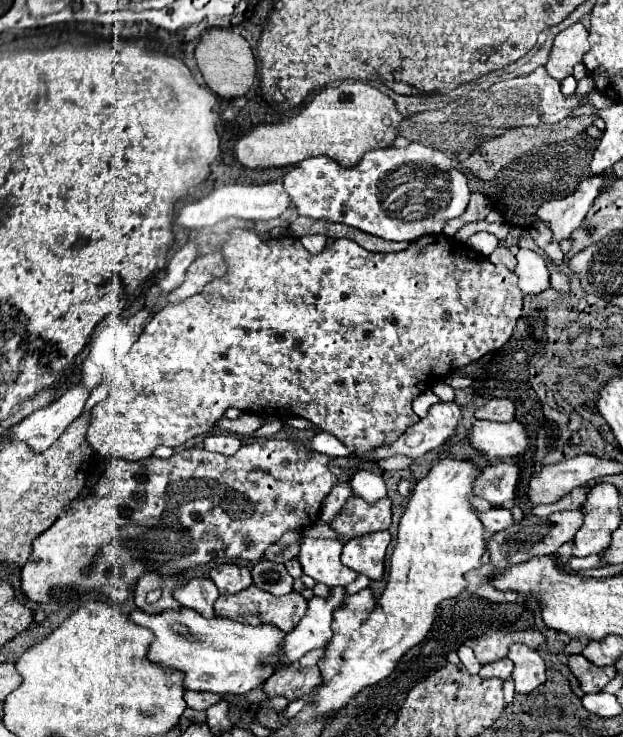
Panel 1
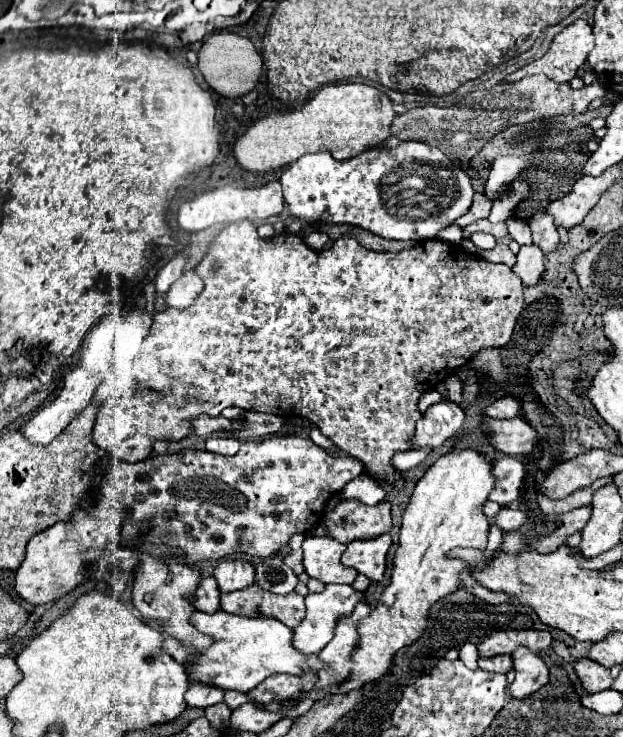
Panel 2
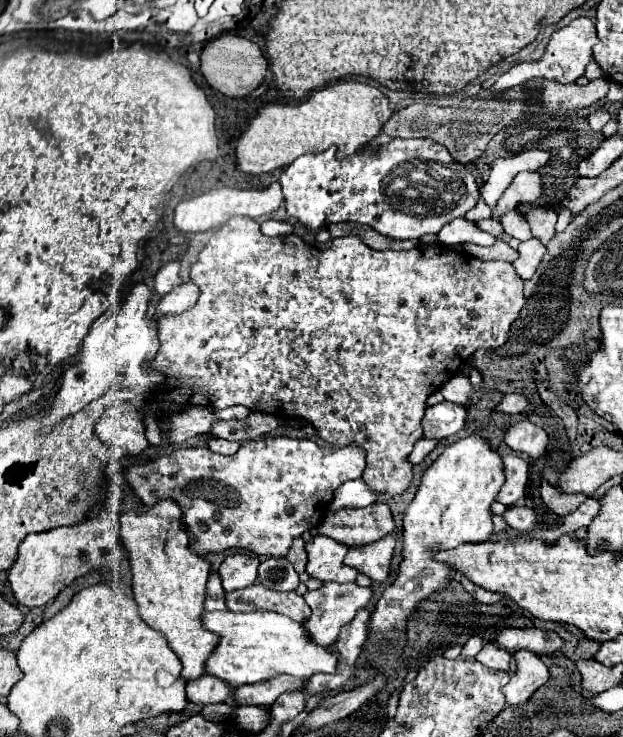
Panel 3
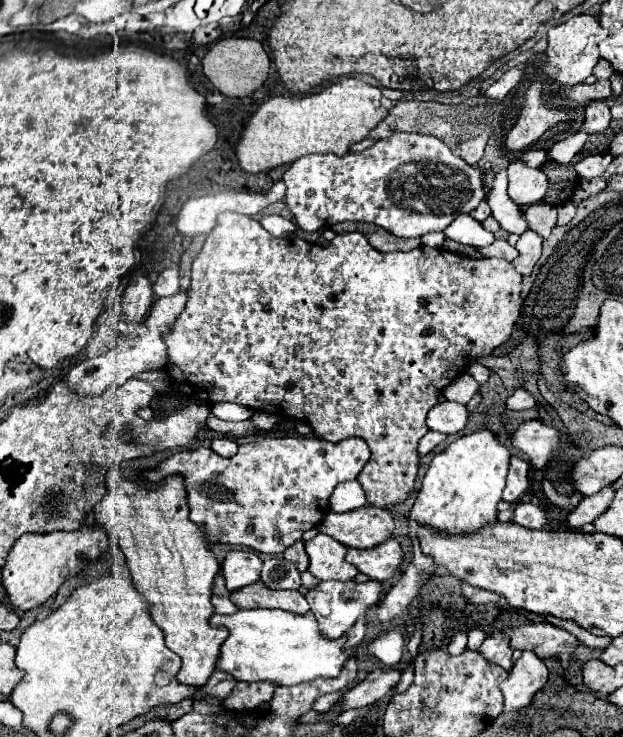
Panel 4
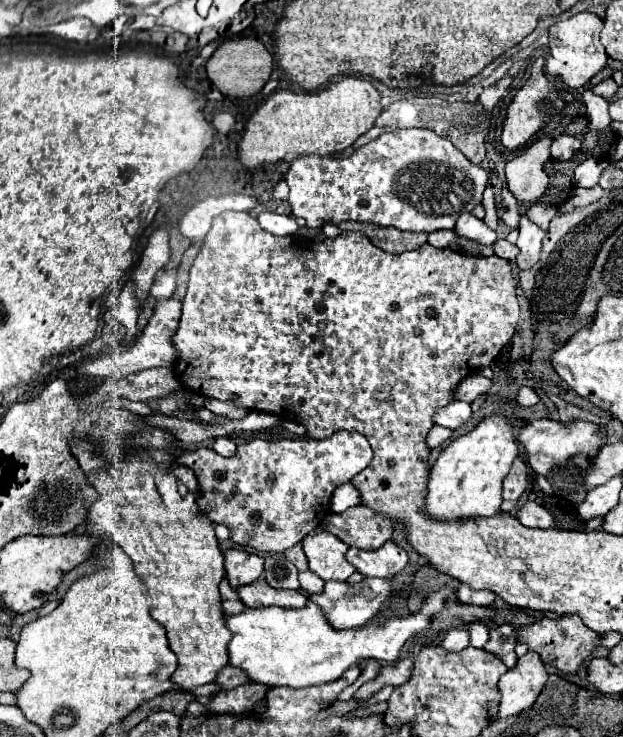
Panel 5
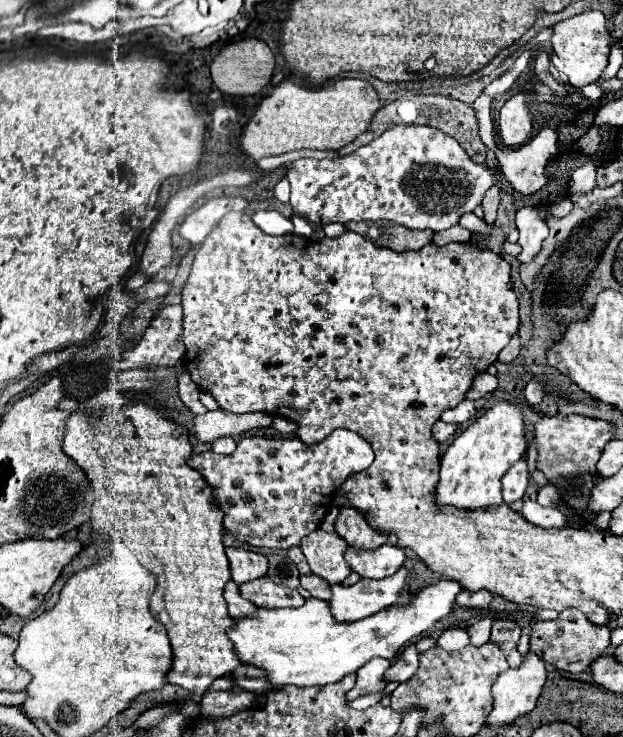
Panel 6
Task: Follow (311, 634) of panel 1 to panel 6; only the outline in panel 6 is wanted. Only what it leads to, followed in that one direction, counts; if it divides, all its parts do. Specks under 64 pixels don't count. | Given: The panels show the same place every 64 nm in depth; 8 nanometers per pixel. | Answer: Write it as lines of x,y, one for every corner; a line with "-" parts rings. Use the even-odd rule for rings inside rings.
400,568
394,576
384,580
362,578
354,586
332,584
332,596
328,598
332,616
336,622
356,622
368,618
380,610
392,606
406,582
406,568

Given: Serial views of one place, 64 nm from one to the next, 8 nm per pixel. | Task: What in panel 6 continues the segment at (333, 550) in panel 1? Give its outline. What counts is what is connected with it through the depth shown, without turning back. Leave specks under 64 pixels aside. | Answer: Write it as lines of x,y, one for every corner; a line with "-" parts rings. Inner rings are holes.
314,530
302,540
300,548
310,564
310,570
330,584
342,582
352,572
344,560
348,544
336,532

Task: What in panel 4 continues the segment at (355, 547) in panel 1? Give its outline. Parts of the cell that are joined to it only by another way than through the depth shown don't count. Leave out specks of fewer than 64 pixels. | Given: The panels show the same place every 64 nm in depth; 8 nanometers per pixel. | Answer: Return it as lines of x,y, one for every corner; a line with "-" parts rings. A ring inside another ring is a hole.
388,538
386,542
366,550
348,548
346,562
356,566
362,574
370,576
372,580
384,582
390,580
402,564
402,548
394,538

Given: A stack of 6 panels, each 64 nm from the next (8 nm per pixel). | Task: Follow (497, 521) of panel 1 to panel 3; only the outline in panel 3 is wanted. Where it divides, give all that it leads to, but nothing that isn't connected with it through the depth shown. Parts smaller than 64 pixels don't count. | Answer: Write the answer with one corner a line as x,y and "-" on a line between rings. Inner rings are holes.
512,506
502,514
502,518
506,520
508,528
516,532
526,532
526,530
532,530
532,526
536,526
536,512
526,506
520,506
520,508

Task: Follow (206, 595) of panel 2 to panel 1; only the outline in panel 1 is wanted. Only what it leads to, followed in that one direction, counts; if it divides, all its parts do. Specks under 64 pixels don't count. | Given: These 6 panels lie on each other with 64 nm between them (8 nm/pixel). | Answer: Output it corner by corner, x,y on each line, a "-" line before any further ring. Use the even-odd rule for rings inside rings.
192,578
186,584
176,586
176,590
172,592
172,596
182,606
196,610
204,618
212,618
214,616
214,602
216,602
216,598
220,594
218,594
218,590
216,590
216,586
214,586
212,580

